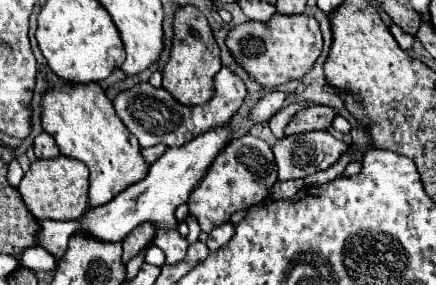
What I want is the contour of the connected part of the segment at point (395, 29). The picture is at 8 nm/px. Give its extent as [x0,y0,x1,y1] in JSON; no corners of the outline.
[391,25,413,49]

